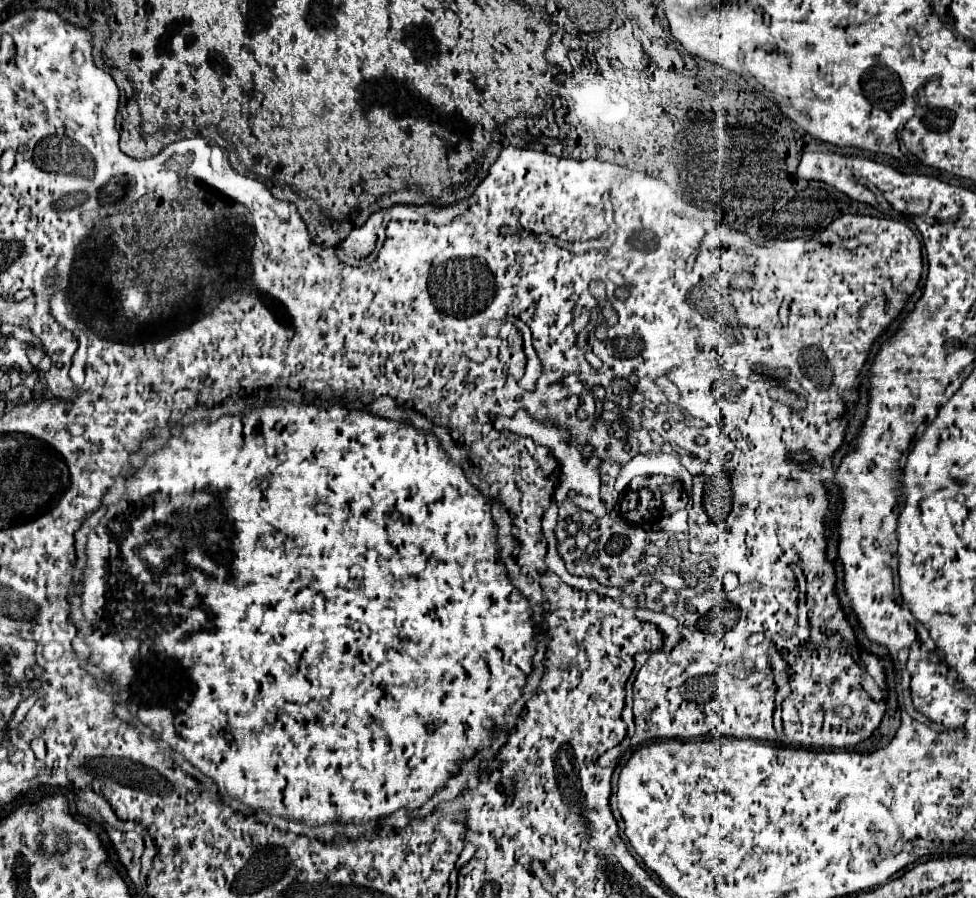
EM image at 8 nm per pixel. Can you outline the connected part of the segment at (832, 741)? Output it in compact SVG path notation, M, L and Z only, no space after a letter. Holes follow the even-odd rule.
M857 645L851 653L843 649L819 649L811 653L805 649L799 659L799 671L791 673L791 695L783 703L783 745L840 750L869 739L883 719L885 701L873 701L861 687L861 667ZM841 705L851 709L849 719L837 713Z

